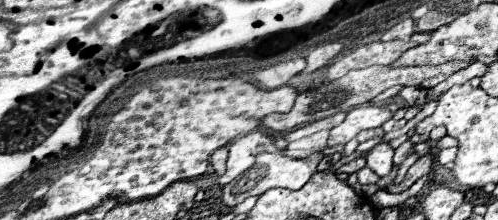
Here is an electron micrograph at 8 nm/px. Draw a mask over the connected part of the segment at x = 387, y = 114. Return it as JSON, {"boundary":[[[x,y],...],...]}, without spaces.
{"boundary":[[[377,105],[355,107],[355,109],[351,109],[347,113],[347,117],[345,117],[345,121],[341,125],[337,125],[337,127],[331,129],[327,145],[331,145],[331,147],[339,145],[339,143],[345,145],[355,135],[359,135],[359,131],[381,127],[391,117],[393,117],[393,113],[387,107],[377,107]]]}

